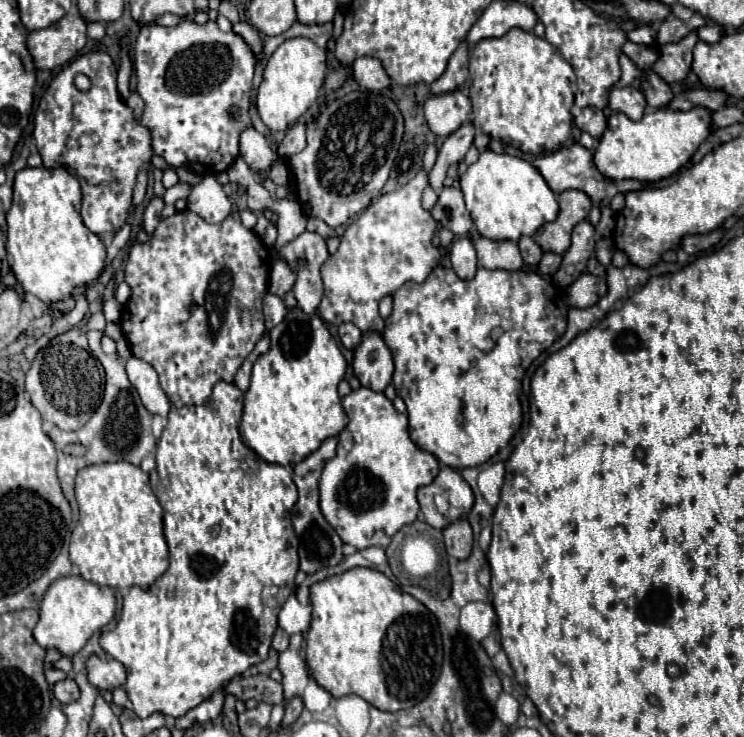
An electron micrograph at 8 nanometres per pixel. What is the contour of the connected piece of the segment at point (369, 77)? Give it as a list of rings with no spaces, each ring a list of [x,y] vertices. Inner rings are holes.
[[[362,56],[362,58],[354,60],[354,80],[362,88],[374,90],[374,92],[392,86],[392,80],[386,74],[382,62],[378,58],[370,58],[370,56]]]

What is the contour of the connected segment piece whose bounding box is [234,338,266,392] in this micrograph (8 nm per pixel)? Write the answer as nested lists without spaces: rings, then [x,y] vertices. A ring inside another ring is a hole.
[[[266,338],[256,346],[256,350],[248,356],[248,360],[242,364],[242,368],[238,370],[238,374],[236,374],[236,378],[234,378],[234,384],[242,390],[242,392],[246,392],[248,390],[248,384],[250,384],[250,368],[252,368],[252,362],[254,362],[254,358],[258,356],[258,354],[262,354],[264,352],[264,348],[266,348]]]

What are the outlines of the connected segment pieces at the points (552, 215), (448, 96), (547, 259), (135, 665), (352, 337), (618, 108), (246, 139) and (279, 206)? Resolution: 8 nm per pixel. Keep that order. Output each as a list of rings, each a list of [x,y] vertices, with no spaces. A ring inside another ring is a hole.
[[[482,152],[478,162],[468,166],[460,176],[466,208],[484,238],[490,240],[512,240],[520,236],[532,236],[542,224],[554,222],[558,216],[558,202],[554,192],[548,188],[542,174],[526,160],[510,154]]]
[[[460,90],[446,92],[442,96],[430,96],[424,104],[424,116],[430,130],[444,138],[468,122],[470,110],[470,100]]]
[[[546,252],[538,264],[538,270],[542,272],[542,276],[550,278],[556,274],[556,270],[560,268],[560,262],[562,262],[562,256],[558,254],[552,254],[552,252]]]
[[[220,380],[220,382],[214,384],[212,396],[202,406],[172,408],[168,412],[168,424],[166,424],[160,440],[158,440],[156,462],[154,462],[154,454],[150,452],[140,464],[140,468],[144,472],[150,472],[150,470],[156,468],[157,483],[156,485],[150,483],[150,485],[155,495],[158,496],[160,506],[164,508],[164,512],[172,514],[172,518],[176,520],[176,530],[172,534],[168,534],[170,566],[154,582],[154,586],[148,592],[144,592],[138,586],[130,588],[130,592],[124,596],[124,608],[122,608],[122,616],[120,616],[116,628],[112,632],[106,632],[106,634],[100,636],[100,646],[112,658],[122,662],[126,672],[128,672],[126,692],[128,692],[128,698],[132,702],[132,710],[136,712],[138,718],[148,718],[154,712],[162,712],[166,716],[180,718],[188,710],[192,710],[194,706],[198,706],[200,702],[210,698],[218,688],[228,684],[230,678],[240,676],[250,666],[266,660],[268,650],[270,650],[270,642],[272,642],[272,634],[278,628],[278,612],[280,612],[284,600],[294,592],[294,578],[296,578],[296,572],[298,572],[298,538],[294,536],[290,510],[298,499],[297,488],[292,481],[292,475],[288,467],[280,466],[280,464],[268,464],[268,462],[260,460],[248,446],[242,444],[240,434],[238,434],[238,424],[240,424],[240,418],[242,418],[243,402],[244,394],[234,384]],[[268,586],[276,586],[276,590],[280,592],[280,594],[272,594],[272,600],[264,600],[264,590],[268,590]]]
[[[346,322],[346,324],[340,324],[340,326],[338,326],[338,336],[340,336],[342,344],[344,344],[348,350],[354,350],[354,348],[360,344],[362,332],[360,332],[354,324]]]
[[[624,86],[624,88],[612,88],[608,106],[614,112],[626,114],[630,120],[640,120],[646,108],[646,98],[642,96],[642,90],[636,86]]]
[[[248,128],[246,132],[242,132],[240,156],[258,174],[270,170],[272,164],[278,160],[278,154],[270,148],[268,140],[262,134],[258,134],[254,128]]]
[[[274,200],[274,206],[270,208],[276,216],[276,228],[278,228],[278,240],[276,246],[280,248],[282,244],[288,244],[296,236],[300,236],[306,230],[308,216],[302,212],[302,206],[296,200]]]

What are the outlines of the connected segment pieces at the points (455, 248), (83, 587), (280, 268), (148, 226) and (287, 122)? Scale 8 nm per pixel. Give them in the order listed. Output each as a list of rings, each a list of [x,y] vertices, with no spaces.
[[[454,238],[450,246],[450,260],[454,272],[462,280],[472,280],[476,274],[476,250],[468,238]]]
[[[64,576],[50,584],[40,604],[40,620],[34,628],[34,640],[44,648],[56,648],[62,656],[72,658],[84,648],[88,638],[114,618],[116,598],[108,586],[86,582],[80,576]]]
[[[280,260],[272,264],[270,268],[270,280],[268,280],[268,292],[284,298],[286,292],[290,292],[294,286],[294,274],[290,272],[290,268],[286,268],[286,264],[282,264]]]
[[[152,198],[150,204],[146,206],[146,210],[144,210],[144,230],[146,230],[148,234],[152,234],[154,228],[158,226],[162,208],[164,208],[164,202],[162,202],[160,198]]]
[[[308,38],[284,40],[268,58],[262,84],[258,88],[258,114],[272,132],[286,132],[306,110],[318,100],[322,80],[326,76],[326,50]]]

